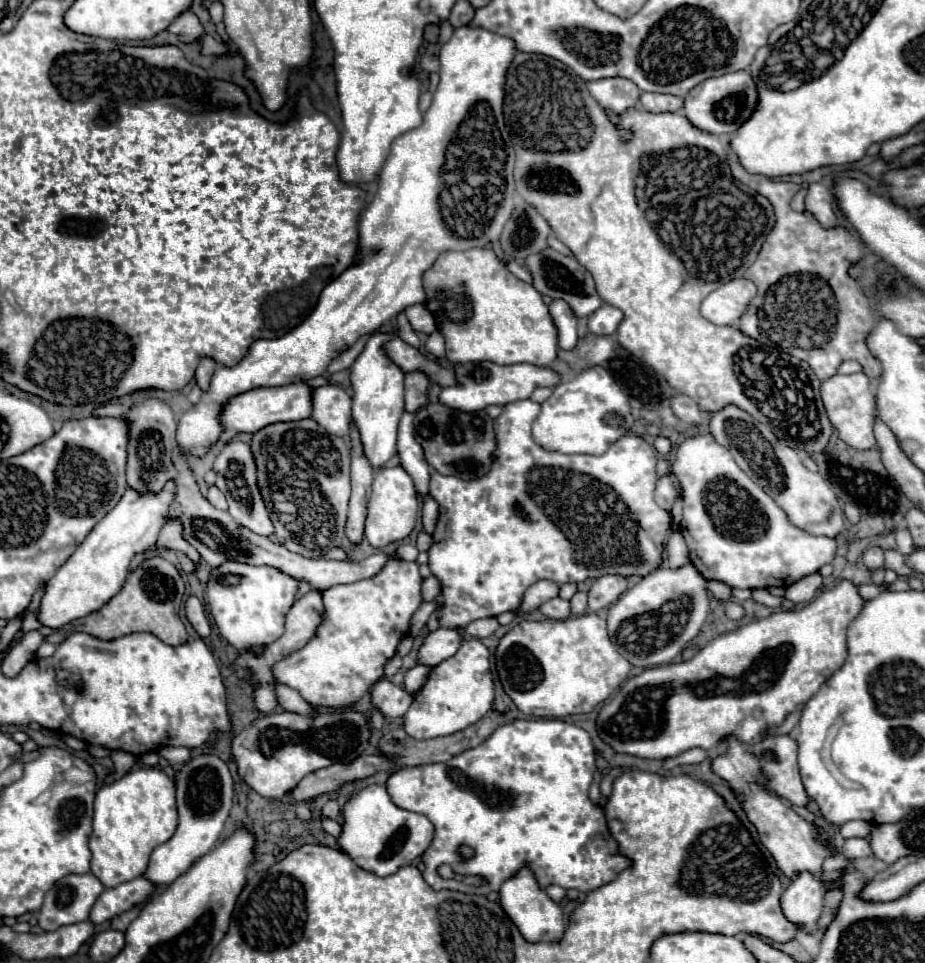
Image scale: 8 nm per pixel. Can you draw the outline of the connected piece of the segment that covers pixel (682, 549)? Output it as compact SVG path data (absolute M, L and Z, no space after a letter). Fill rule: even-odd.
M672 531L670 539L666 543L666 555L668 555L668 567L672 567L672 569L690 563L688 553L686 553L686 543L684 543L684 537L680 535L680 531Z

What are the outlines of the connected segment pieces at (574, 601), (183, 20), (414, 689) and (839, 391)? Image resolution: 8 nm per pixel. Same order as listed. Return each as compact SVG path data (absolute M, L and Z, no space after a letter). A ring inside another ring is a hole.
M578 591L578 593L570 599L570 605L572 605L572 613L574 613L574 615L586 613L586 609L588 609L588 593L586 593L586 591Z
M182 13L176 21L174 21L174 33L180 35L182 41L186 43L192 43L192 41L198 41L200 35L204 33L204 27L202 23L198 21L198 17L194 13Z
M422 663L414 665L412 669L408 669L408 673L406 673L406 677L404 677L406 691L408 691L410 695L416 695L416 693L424 687L424 683L426 683L426 679L428 679L430 671L432 671L432 667L422 665Z
M854 373L854 375L832 375L830 379L822 381L820 385L820 397L826 407L826 415L832 423L832 427L838 431L840 439L854 447L854 449L872 449L876 447L874 441L874 417L876 417L876 401L870 391L868 377L864 373Z

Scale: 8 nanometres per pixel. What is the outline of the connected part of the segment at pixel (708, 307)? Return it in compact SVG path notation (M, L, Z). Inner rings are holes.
M734 279L724 283L722 287L714 289L700 307L704 319L714 325L730 325L734 327L742 313L746 311L748 303L756 293L756 285L748 279Z

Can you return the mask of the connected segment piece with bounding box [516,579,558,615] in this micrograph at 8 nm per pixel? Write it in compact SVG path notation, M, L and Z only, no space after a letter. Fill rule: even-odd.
M542 579L526 589L516 615L526 615L534 609L540 609L548 599L554 599L554 597L558 597L558 585L554 581Z

